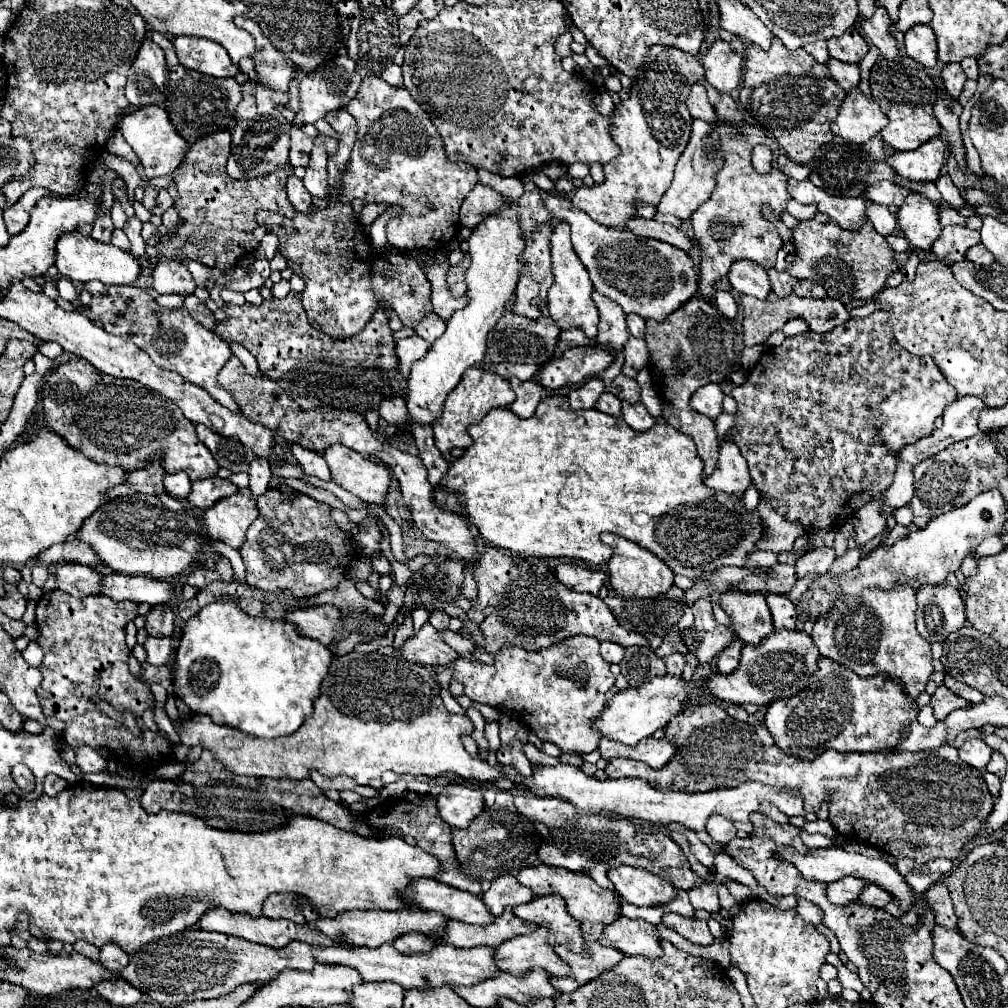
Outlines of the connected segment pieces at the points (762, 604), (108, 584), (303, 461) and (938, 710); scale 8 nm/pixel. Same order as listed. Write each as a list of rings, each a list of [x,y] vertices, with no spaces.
[[[729,590],[721,594],[719,606],[731,616],[733,620],[731,630],[743,642],[759,644],[765,636],[773,632],[771,612],[767,608],[765,596],[759,592],[745,594],[745,592]]]
[[[117,572],[103,578],[103,592],[113,600],[129,600],[135,604],[147,602],[151,606],[165,604],[173,600],[175,588],[165,580],[155,580],[149,576],[119,576]]]
[[[291,444],[291,452],[297,458],[299,466],[309,474],[309,476],[317,476],[321,480],[331,480],[331,470],[325,462],[325,458],[313,450],[307,448],[299,448],[299,444]]]
[[[943,684],[937,688],[937,692],[931,696],[931,706],[933,706],[933,714],[937,720],[943,720],[949,712],[957,710],[957,708],[965,708],[969,706],[967,700],[959,698],[957,694],[953,694],[951,690],[947,690]]]

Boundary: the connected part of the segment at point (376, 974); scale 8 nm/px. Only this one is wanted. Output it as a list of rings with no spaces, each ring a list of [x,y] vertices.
[[[383,944],[379,948],[351,948],[343,946],[343,966],[355,968],[364,982],[391,981],[399,984],[405,990],[411,988],[427,989],[445,986],[445,984],[459,984],[471,986],[479,980],[487,980],[487,976],[495,976],[497,966],[493,962],[493,948],[475,946],[475,948],[455,948],[435,944],[429,952],[419,954],[401,954],[391,944]]]

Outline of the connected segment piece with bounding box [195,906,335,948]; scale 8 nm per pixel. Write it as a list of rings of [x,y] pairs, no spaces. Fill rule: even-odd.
[[[211,908],[207,910],[207,914],[195,924],[195,928],[205,930],[205,932],[221,932],[221,934],[229,934],[229,936],[237,936],[249,942],[257,942],[257,944],[265,944],[271,948],[285,948],[289,942],[299,940],[299,942],[307,942],[307,944],[315,944],[315,946],[333,946],[335,940],[331,942],[327,936],[319,934],[319,932],[311,932],[301,924],[295,924],[291,920],[271,920],[265,916],[259,918],[251,918],[251,916],[243,916],[243,914],[233,914],[227,912],[225,908]]]

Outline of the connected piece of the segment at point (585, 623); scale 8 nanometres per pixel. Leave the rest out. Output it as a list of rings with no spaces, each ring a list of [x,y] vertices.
[[[487,546],[471,566],[471,574],[477,582],[477,598],[471,600],[471,606],[477,610],[491,608],[479,624],[485,638],[481,650],[489,654],[497,654],[507,644],[521,646],[529,652],[543,650],[577,634],[593,636],[599,642],[611,640],[625,648],[647,644],[641,634],[627,632],[599,596],[575,592],[563,586],[543,558],[521,558],[505,554],[497,546]]]

